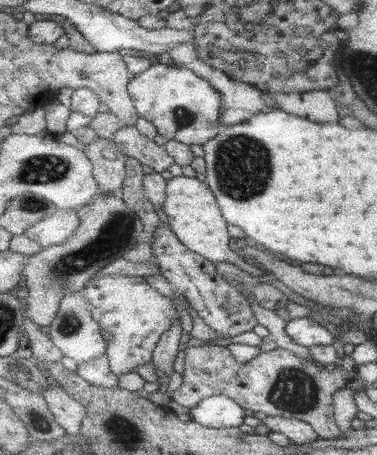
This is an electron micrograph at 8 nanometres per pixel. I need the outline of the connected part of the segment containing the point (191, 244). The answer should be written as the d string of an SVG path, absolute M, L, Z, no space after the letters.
M176 176L168 181L167 201L163 210L168 217L172 231L189 250L208 258L211 262L237 264L239 255L231 250L231 236L227 232L229 223L225 220L219 201L206 181L196 177Z

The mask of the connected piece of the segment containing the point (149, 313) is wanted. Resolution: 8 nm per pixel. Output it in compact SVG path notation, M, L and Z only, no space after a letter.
M106 274L93 277L83 292L90 300L93 318L111 335L107 354L112 371L119 377L130 373L139 364L153 363L159 339L179 319L179 312L175 308L177 299L157 292L143 276Z

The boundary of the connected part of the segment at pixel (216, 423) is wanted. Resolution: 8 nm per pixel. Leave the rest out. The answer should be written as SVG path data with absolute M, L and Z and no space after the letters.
M215 395L190 409L189 416L209 428L238 427L243 424L245 408L228 396Z

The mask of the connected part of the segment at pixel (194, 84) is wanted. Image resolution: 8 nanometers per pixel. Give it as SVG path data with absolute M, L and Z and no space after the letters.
M153 60L148 69L131 79L131 83L127 84L127 92L133 98L140 117L152 123L165 140L178 140L188 145L199 144L203 146L208 140L214 139L219 134L223 99L221 99L219 91L213 88L207 79L197 76L189 68L159 64Z

